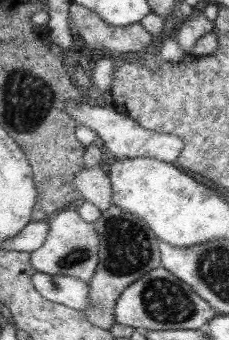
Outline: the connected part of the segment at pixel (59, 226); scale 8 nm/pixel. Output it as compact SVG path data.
M68 207L44 222L48 223L48 235L44 244L30 253L32 268L52 276L74 276L88 284L94 276L99 261L100 240L93 224L85 222L78 211Z

